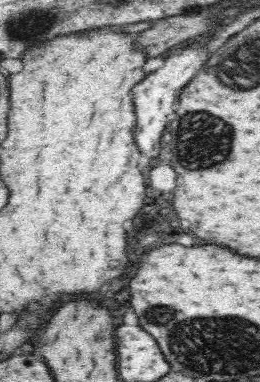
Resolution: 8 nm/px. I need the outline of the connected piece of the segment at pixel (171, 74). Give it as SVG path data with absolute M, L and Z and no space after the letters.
M194 43L192 47L175 51L174 55L165 58L165 65L157 69L155 73L147 74L137 85L134 85L131 91L133 100L133 114L135 114L135 125L131 129L134 136L134 144L147 157L153 159L159 155L159 141L161 135L165 133L165 125L167 125L166 114L169 114L175 107L173 103L177 103L179 93L182 89L197 75L197 71L201 69L201 65L207 61L206 43Z

